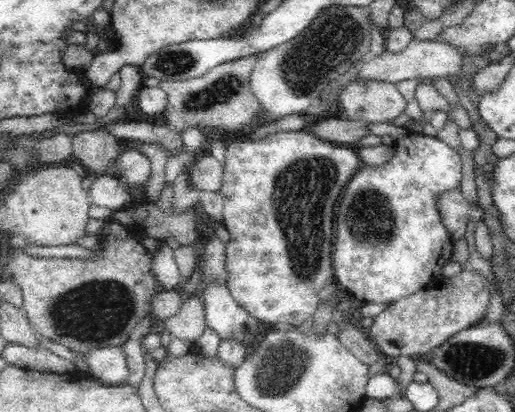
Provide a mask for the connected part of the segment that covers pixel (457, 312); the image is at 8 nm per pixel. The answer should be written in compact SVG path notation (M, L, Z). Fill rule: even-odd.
M469 268L454 277L441 277L424 289L386 306L375 316L372 326L366 329L367 336L371 344L386 357L407 355L416 359L428 355L452 335L483 319L490 305L490 293L490 282Z

